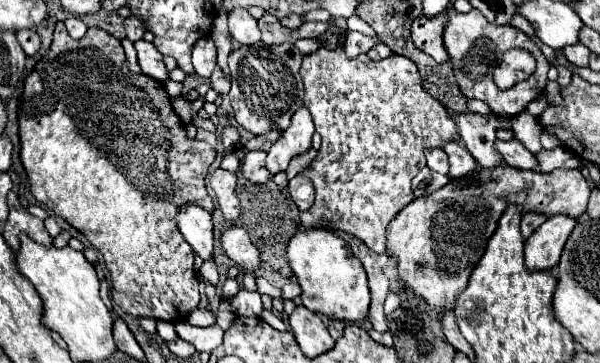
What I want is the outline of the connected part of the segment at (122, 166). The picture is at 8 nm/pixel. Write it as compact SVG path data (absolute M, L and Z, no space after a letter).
M57 26L63 28L63 32L57 32L53 38L53 44L49 48L49 52L37 62L35 70L27 76L25 80L25 88L23 88L23 96L19 100L19 134L21 134L21 162L25 166L25 172L29 176L31 182L31 192L37 198L37 202L45 204L49 210L53 210L57 216L61 216L65 222L69 222L75 230L79 230L101 254L103 254L103 262L111 274L113 280L113 300L117 306L121 306L123 312L135 316L135 318L153 318L153 320L167 320L167 322L185 322L189 318L189 314L197 308L199 304L199 280L195 276L193 270L193 260L195 254L191 250L191 246L183 240L177 224L175 224L175 216L179 212L179 208L183 208L183 204L199 204L203 210L211 212L215 210L211 196L205 190L205 176L209 172L209 166L215 160L215 150L207 144L207 142L199 142L199 140L189 140L185 126L181 122L181 118L175 114L173 104L169 94L165 92L163 84L159 84L155 78L145 76L145 74L133 74L127 68L127 58L123 52L121 42L111 36L109 32L101 30L101 28L89 28L87 36L83 40L73 40L65 26Z

